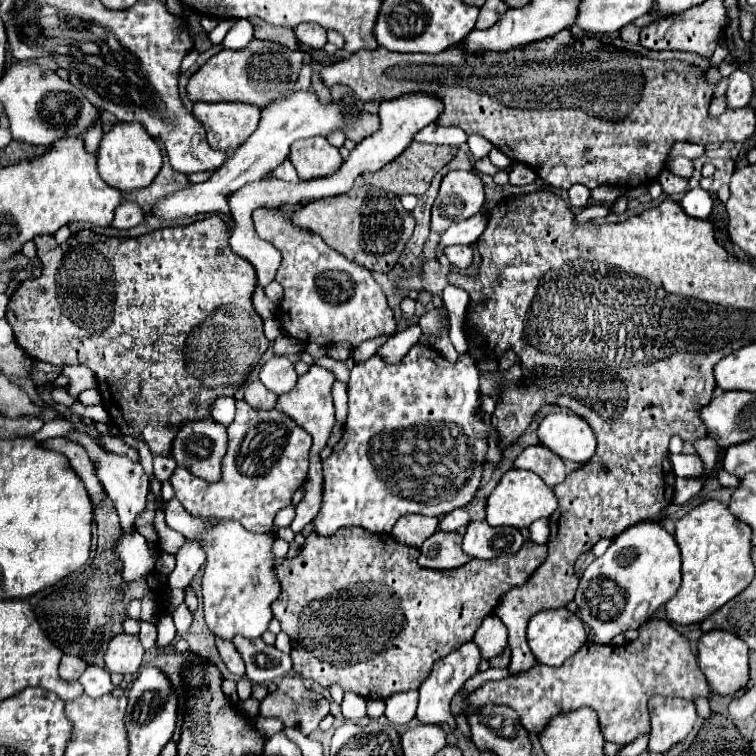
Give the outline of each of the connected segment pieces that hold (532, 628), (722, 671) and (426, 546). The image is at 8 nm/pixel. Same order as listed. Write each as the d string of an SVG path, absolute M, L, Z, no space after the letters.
M567 608L537 612L527 628L527 644L539 664L561 666L587 642L583 622Z
M721 630L703 634L697 644L697 658L699 658L703 674L709 680L709 686L717 694L729 696L747 686L747 682L749 682L749 648L743 640L739 640L739 636L721 632Z
M437 530L431 538L427 538L421 546L419 566L433 568L433 570L449 570L459 568L471 560L461 550L463 536L459 532L441 532Z

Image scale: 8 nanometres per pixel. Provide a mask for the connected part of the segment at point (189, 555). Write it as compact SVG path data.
M185 540L185 544L177 550L177 566L169 574L171 588L187 588L195 572L205 562L205 550L197 540Z

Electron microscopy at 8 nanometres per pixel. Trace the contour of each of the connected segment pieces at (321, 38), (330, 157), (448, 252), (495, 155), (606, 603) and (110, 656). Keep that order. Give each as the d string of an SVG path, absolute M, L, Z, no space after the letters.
M299 24L295 28L295 36L299 42L311 48L323 48L327 42L327 30L323 30L319 24Z
M323 136L305 138L291 144L289 160L295 166L301 180L327 176L335 172L335 168L339 168L339 164L343 162L339 150L333 144L329 144L329 140Z
M447 246L443 252L451 264L471 264L473 258L469 246Z
M493 147L488 155L491 162L499 167L500 169L503 169L511 164L511 159L505 156L503 152L501 152L498 148Z
M641 522L623 530L615 538L615 542L607 548L607 552L587 566L587 570L579 580L575 604L579 606L581 620L595 632L593 642L611 644L611 638L615 634L635 630L645 620L649 620L651 614L661 604L665 604L675 596L679 586L681 586L681 552L675 538L659 522Z
M117 634L105 652L105 668L117 674L135 674L141 666L143 652L137 634Z

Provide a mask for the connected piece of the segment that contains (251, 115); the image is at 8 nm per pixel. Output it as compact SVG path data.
M195 102L193 112L207 130L207 140L213 150L235 150L239 148L257 128L261 110L243 102Z

